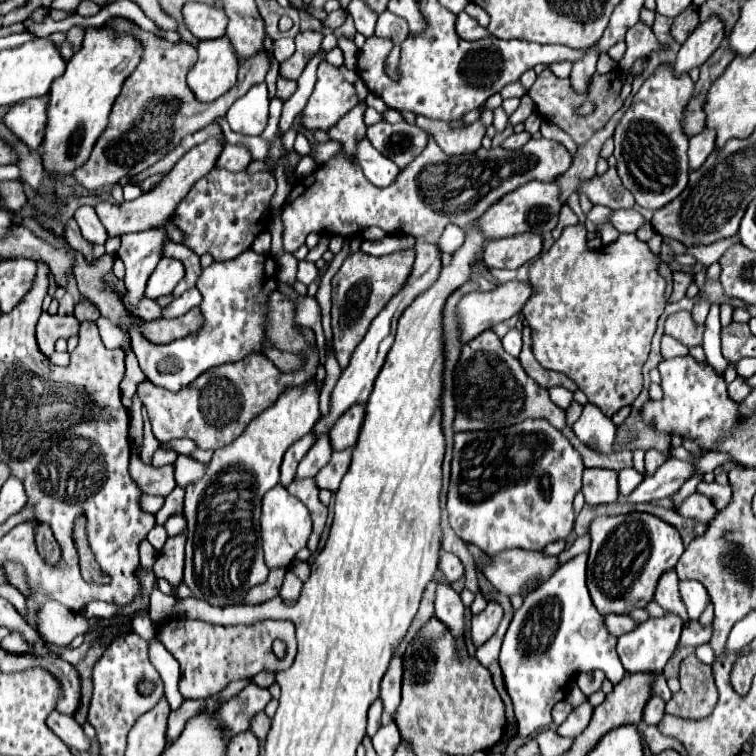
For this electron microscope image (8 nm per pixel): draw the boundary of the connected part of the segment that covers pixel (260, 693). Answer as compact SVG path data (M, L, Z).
M249 684L245 690L241 690L241 694L233 696L221 706L219 710L221 720L229 726L231 734L245 732L249 730L249 724L255 718L255 714L261 712L269 704L269 700L271 700L269 690Z

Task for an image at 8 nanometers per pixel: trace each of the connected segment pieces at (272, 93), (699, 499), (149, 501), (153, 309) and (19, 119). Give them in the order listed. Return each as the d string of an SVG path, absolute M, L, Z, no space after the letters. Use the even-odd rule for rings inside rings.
M272 60L271 68L266 75L265 83L268 87L269 100L276 96L276 81L279 73L279 62Z
M695 492L683 502L683 506L679 508L679 514L683 518L693 518L695 522L703 522L707 526L713 520L713 516L717 514L717 508L705 496Z
M143 494L139 498L139 508L143 512L147 512L147 514L157 514L161 510L163 502L165 502L165 498L161 498L161 496L147 496L147 494Z
M143 298L139 304L137 304L137 308L139 308L139 316L141 318L145 318L145 320L157 320L157 318L163 318L161 316L161 306L157 304L157 302L153 302L153 300L149 300L149 298Z
M39 96L15 104L5 114L7 128L19 140L23 140L31 150L37 150L39 144L43 142L47 124L47 106L49 106L49 96Z

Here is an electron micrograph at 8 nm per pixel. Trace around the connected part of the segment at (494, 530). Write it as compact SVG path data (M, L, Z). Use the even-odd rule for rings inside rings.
M525 420L503 430L477 430L455 434L451 484L447 494L449 522L455 534L485 554L511 548L541 552L549 542L569 536L575 524L573 496L581 490L583 462L579 452L547 420Z

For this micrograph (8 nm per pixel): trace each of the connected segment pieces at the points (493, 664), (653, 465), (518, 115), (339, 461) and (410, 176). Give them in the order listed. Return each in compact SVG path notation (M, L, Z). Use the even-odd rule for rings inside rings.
M505 612L505 614L503 614L503 620L501 620L501 624L499 624L499 628L497 628L497 632L493 634L493 638L487 640L487 644L477 650L477 660L491 672L493 684L495 684L495 688L497 688L497 692L499 692L503 704L505 704L505 710L507 710L505 714L507 714L507 724L509 724L509 728L515 726L515 714L513 714L513 704L511 704L509 694L507 694L505 684L503 684L503 674L501 674L499 664L497 664L497 656L499 656L501 640L503 640L503 636L505 636L505 632L507 632L507 626L509 626L511 618L513 618L513 612Z
M647 450L645 452L645 470L647 470L647 474L653 474L661 464L665 464L665 460L669 460L669 458L663 452Z
M525 94L520 101L517 110L509 116L509 123L515 126L523 123L535 111L535 104L529 95Z
M349 448L349 450L343 450L343 452L333 452L329 464L315 476L319 490L337 492L337 488L339 488L339 484L341 484L341 478L345 476L345 472L347 472L347 468L349 468L351 452L353 452L351 448Z
M365 104L355 106L327 132L329 138L341 144L341 152L327 164L321 164L317 172L307 178L299 178L283 206L283 244L287 252L295 252L305 244L307 234L341 234L355 236L365 228L377 226L387 234L423 236L427 242L435 242L447 224L465 228L491 204L519 186L541 180L553 182L571 164L571 156L563 144L555 140L529 140L521 150L479 150L473 156L447 156L441 154L431 138L427 148L397 176L387 188L373 186L355 162L356 144L366 134L363 122Z

